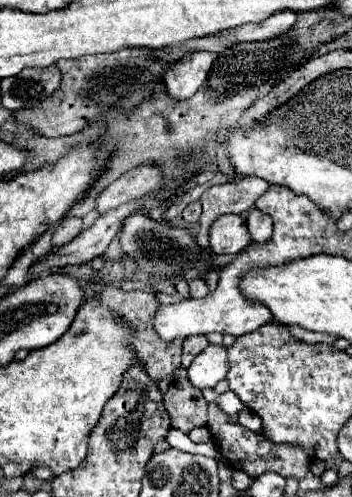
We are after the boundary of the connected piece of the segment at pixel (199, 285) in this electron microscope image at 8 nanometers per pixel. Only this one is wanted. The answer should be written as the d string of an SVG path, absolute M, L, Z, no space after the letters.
M192 280L189 286L190 296L192 298L203 298L209 294L209 288L204 280Z

